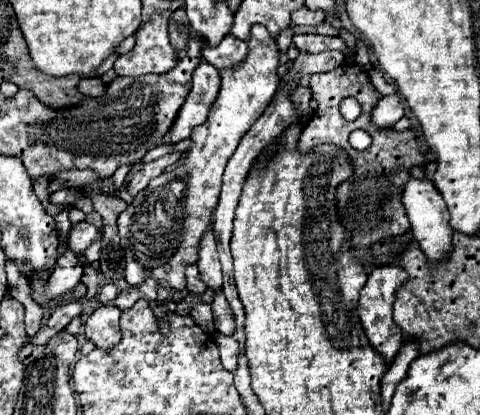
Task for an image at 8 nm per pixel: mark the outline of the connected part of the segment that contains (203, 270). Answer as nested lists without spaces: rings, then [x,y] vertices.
[[[208,230],[204,234],[204,240],[200,244],[200,260],[198,260],[198,270],[202,280],[214,290],[220,292],[222,290],[222,266],[218,260],[218,252],[216,252],[216,242],[214,242],[214,234],[212,230]]]

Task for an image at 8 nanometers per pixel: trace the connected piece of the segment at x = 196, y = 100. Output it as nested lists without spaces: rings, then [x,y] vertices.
[[[206,60],[200,62],[200,66],[194,72],[192,78],[192,90],[186,96],[186,102],[182,104],[180,112],[178,112],[178,122],[174,124],[168,134],[164,136],[164,144],[176,144],[180,140],[190,138],[192,130],[200,124],[204,124],[208,110],[212,106],[212,102],[216,100],[220,90],[220,74],[218,70],[208,64]]]

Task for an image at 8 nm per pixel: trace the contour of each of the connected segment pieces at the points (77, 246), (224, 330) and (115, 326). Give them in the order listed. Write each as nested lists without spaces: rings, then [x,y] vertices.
[[[80,222],[78,226],[70,228],[68,244],[70,244],[70,250],[72,252],[82,254],[98,238],[100,238],[100,228],[96,228],[94,224],[88,224],[88,222]]]
[[[216,294],[214,302],[212,302],[212,310],[214,310],[214,326],[220,334],[230,336],[236,330],[236,322],[234,322],[234,314],[230,304],[226,302],[224,294]]]
[[[106,306],[106,308],[98,308],[86,322],[84,326],[84,334],[86,340],[94,342],[96,348],[104,348],[106,352],[112,350],[120,340],[120,310],[114,306]]]

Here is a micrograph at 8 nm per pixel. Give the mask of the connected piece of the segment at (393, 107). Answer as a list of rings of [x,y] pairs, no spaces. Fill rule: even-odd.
[[[394,94],[394,96],[384,96],[376,108],[372,110],[372,122],[376,126],[382,126],[382,128],[390,128],[392,124],[396,124],[402,116],[404,116],[406,108],[402,104],[402,100]]]

